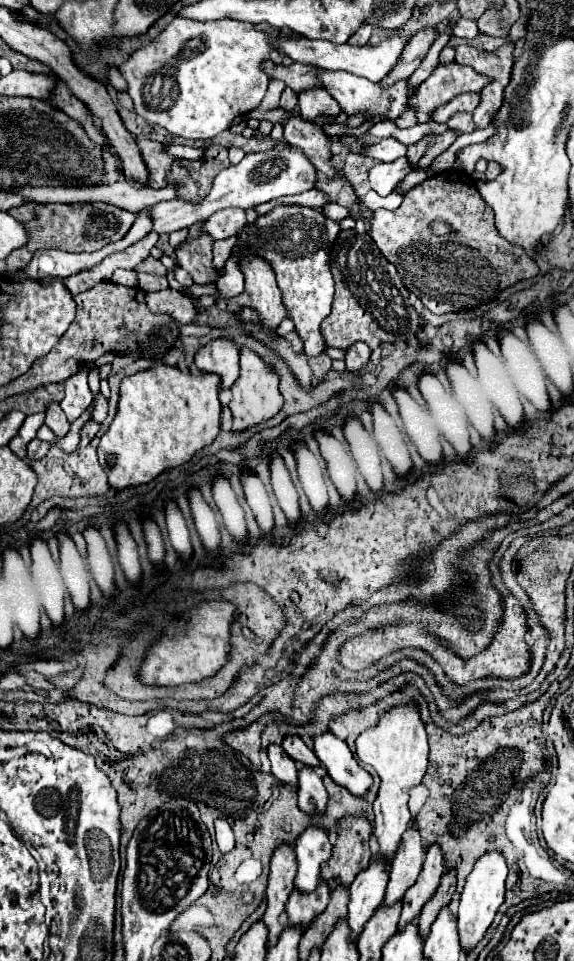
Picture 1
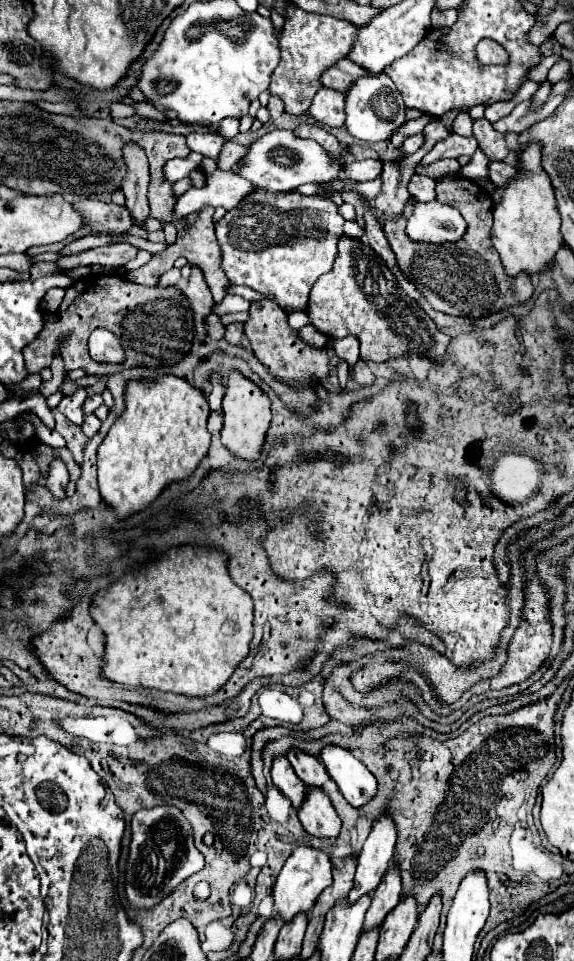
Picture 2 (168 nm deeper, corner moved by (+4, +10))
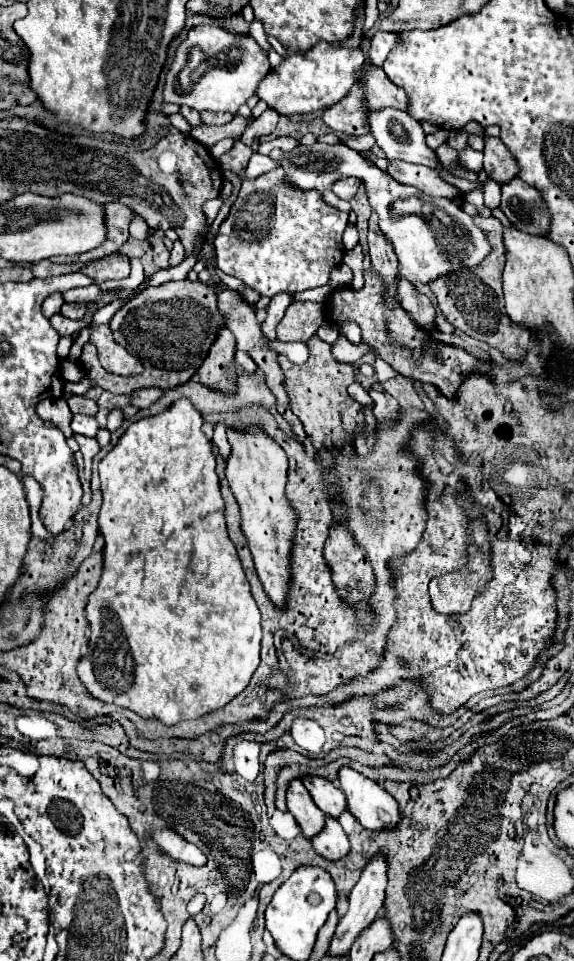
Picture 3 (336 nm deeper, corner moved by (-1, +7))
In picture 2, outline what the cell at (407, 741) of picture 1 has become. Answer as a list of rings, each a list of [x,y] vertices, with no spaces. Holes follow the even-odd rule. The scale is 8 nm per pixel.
[[[379,816],[379,820],[373,824],[373,830],[363,844],[361,854],[357,856],[357,872],[355,872],[355,884],[347,896],[349,904],[355,904],[361,896],[371,894],[383,874],[389,868],[389,862],[393,858],[393,846],[397,840],[395,824],[387,816]]]

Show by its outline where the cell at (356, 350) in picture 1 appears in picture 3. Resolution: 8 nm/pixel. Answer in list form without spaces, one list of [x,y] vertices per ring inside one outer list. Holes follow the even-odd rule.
[[[370,389],[368,393],[374,399],[374,415],[378,419],[384,419],[384,421],[398,419],[400,405],[398,405],[398,401],[390,393],[382,393],[382,391],[376,391],[376,389]]]

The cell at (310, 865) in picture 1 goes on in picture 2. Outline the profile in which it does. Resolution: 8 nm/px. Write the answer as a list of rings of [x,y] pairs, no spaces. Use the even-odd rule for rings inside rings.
[[[299,846],[293,850],[293,854],[287,858],[285,866],[279,872],[279,880],[273,886],[273,918],[281,918],[283,924],[293,920],[297,914],[309,914],[315,906],[315,900],[319,894],[329,888],[331,884],[331,860],[329,856],[311,846]]]

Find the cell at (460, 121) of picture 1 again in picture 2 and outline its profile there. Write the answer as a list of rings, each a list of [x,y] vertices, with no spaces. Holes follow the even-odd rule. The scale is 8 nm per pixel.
[[[459,112],[457,114],[457,118],[453,120],[453,124],[451,124],[451,128],[453,128],[453,132],[457,132],[457,134],[463,134],[463,136],[471,136],[473,132],[471,132],[471,118],[469,118],[469,114],[467,112]]]

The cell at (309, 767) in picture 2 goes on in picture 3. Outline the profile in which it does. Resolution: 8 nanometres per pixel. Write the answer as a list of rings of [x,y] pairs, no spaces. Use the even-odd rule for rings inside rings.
[[[304,775],[302,777],[304,787],[308,789],[308,793],[312,795],[314,803],[332,817],[338,817],[342,813],[342,809],[346,809],[346,799],[342,795],[342,791],[328,779],[324,777],[314,777],[314,775]]]

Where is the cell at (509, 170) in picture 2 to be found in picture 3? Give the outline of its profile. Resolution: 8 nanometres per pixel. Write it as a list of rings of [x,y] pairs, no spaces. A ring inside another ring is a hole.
[[[520,177],[502,183],[502,203],[500,209],[506,217],[522,227],[522,231],[546,235],[548,233],[548,211],[544,211],[544,201],[534,187],[528,187]]]

